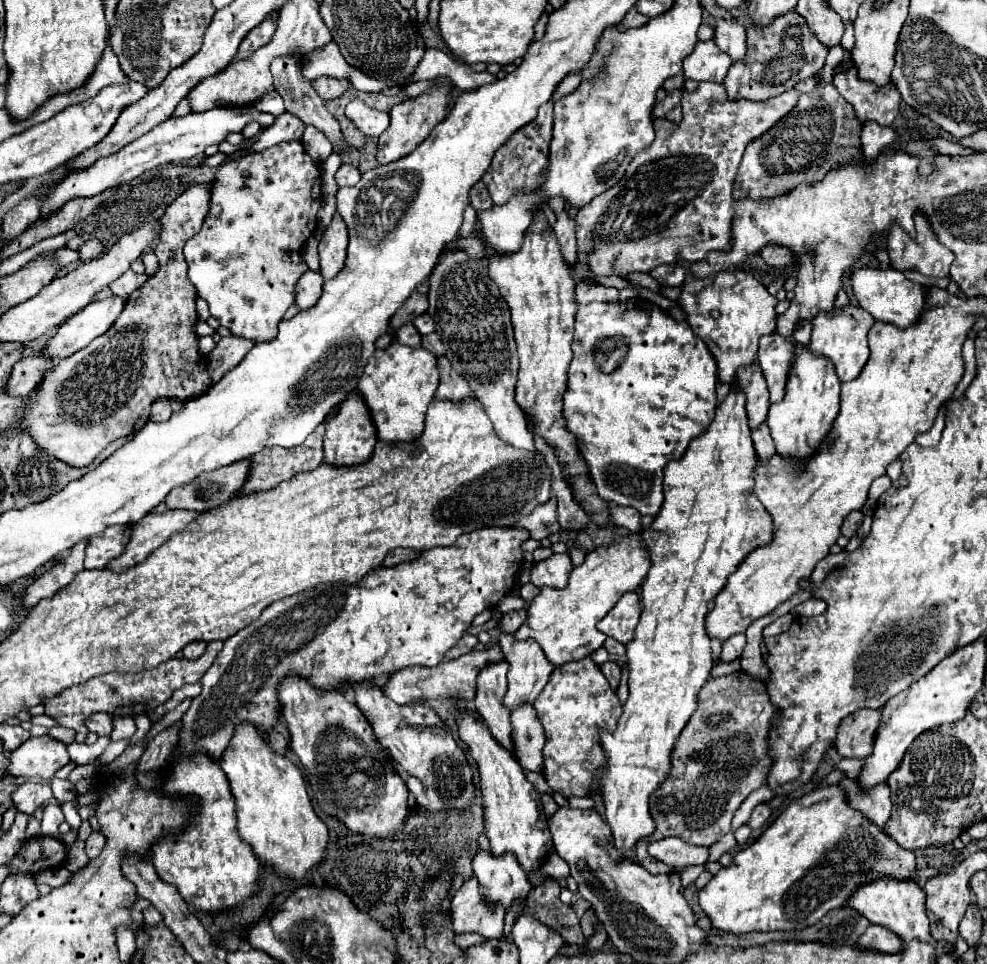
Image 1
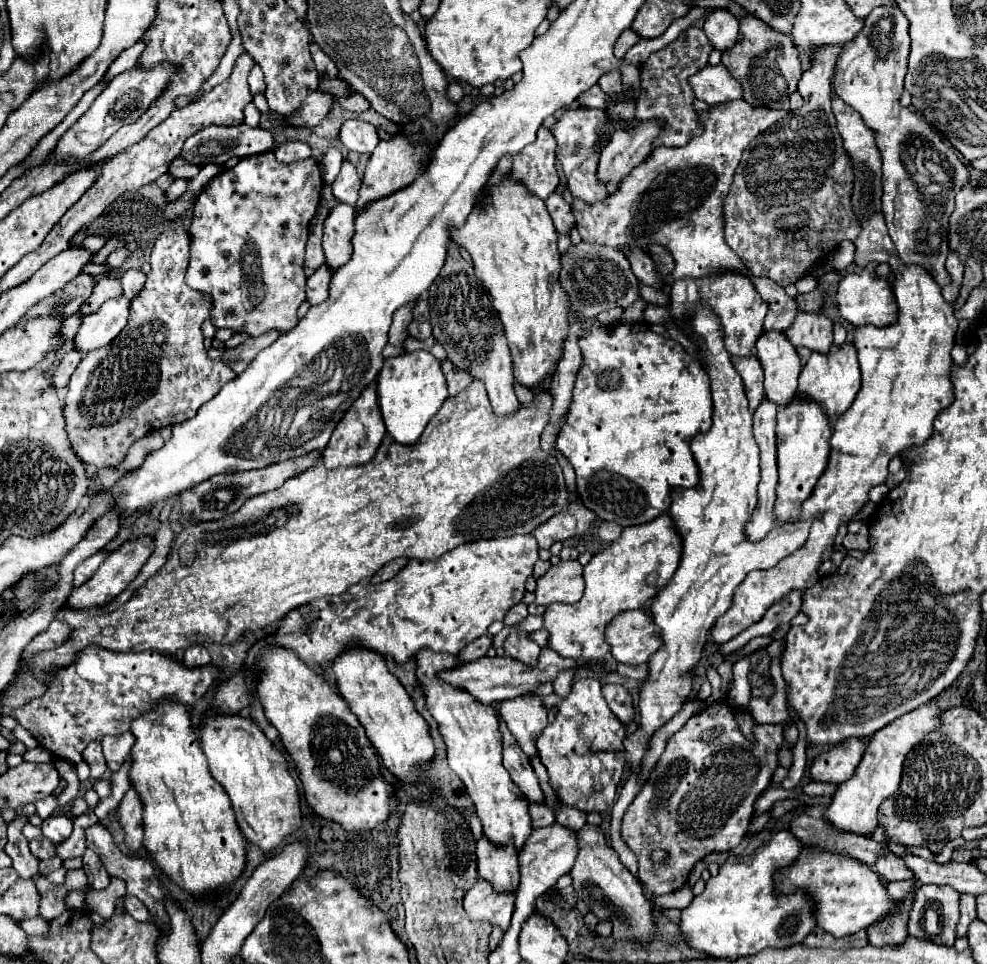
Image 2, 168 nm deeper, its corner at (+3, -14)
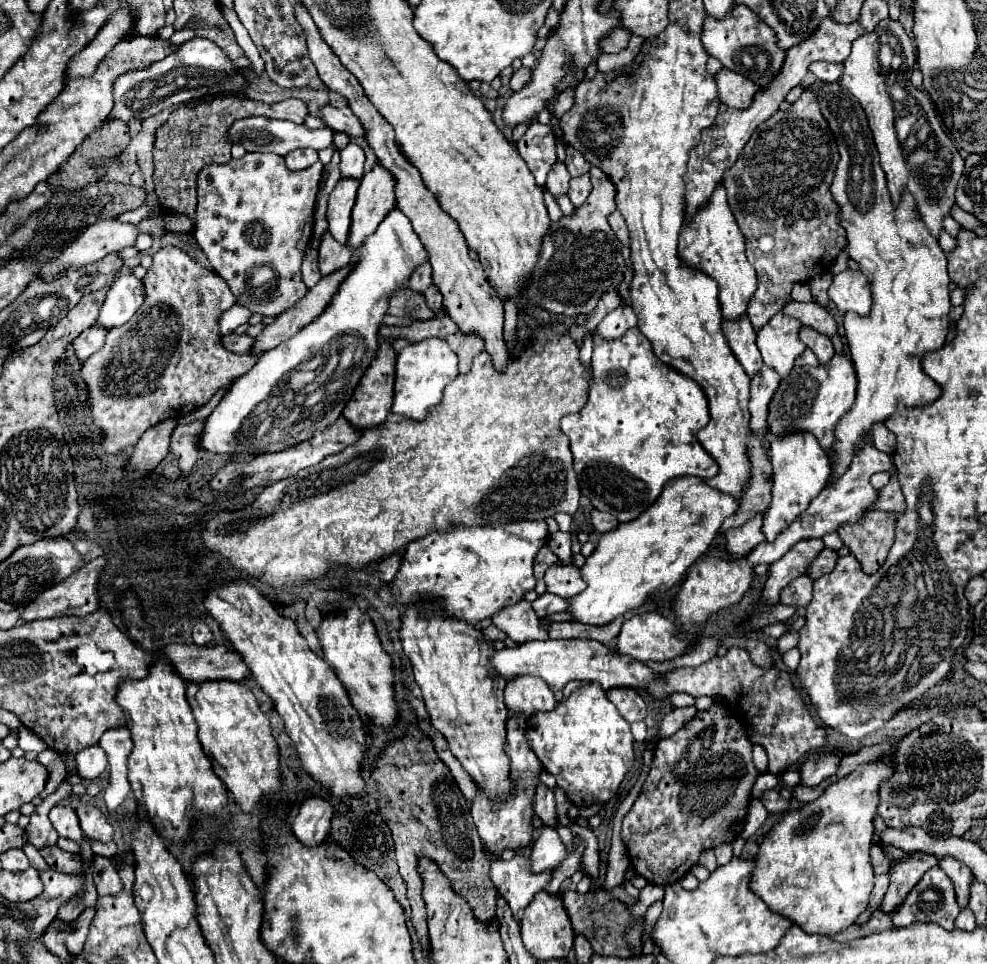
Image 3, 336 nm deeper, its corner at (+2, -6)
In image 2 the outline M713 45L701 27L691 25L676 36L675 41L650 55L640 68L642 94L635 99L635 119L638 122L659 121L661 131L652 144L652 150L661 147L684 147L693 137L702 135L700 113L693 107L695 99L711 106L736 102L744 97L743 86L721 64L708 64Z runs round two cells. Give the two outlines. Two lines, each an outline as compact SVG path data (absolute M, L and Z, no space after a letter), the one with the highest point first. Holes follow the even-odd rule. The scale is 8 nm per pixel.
M691 25L676 36L675 41L650 55L640 68L642 94L635 99L635 119L638 122L659 121L661 131L652 144L652 150L661 147L684 147L693 137L702 135L704 127L700 124L700 113L693 107L696 99L691 88L690 77L704 70L708 65L713 45L701 27Z
M708 64L690 77L690 84L696 99L711 106L736 102L744 97L741 83L721 64Z

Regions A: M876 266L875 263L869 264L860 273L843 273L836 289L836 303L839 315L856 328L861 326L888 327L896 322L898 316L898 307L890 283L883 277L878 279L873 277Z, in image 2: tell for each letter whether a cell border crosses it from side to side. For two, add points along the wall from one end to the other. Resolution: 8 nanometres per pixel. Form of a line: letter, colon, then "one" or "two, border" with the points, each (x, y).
A: one

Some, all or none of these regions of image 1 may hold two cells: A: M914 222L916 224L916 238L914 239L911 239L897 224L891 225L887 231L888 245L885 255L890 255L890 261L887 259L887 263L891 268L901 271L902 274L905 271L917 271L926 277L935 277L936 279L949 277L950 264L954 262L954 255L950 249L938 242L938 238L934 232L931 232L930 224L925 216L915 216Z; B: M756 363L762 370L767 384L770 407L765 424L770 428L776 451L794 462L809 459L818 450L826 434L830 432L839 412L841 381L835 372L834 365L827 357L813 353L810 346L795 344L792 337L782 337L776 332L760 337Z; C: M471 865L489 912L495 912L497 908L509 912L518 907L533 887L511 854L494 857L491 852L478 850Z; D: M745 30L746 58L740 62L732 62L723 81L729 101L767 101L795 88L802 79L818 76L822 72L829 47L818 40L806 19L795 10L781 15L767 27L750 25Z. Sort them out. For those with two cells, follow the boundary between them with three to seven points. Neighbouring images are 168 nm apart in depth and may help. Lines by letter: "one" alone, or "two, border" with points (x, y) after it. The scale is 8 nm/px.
A: one
B: two, border (795, 344), (784, 385), (784, 395), (780, 400), (770, 405)
C: one
D: one

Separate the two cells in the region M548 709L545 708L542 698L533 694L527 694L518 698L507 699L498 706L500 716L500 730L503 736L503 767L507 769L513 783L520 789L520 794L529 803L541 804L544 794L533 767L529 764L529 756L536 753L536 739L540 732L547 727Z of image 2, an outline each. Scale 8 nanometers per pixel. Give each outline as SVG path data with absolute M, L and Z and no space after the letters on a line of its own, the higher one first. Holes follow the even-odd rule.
M533 694L507 699L498 706L500 720L505 722L523 754L527 756L532 756L537 751L536 739L547 727L547 713L542 698Z
M500 720L500 730L503 736L503 767L529 803L543 803L544 794L533 767L529 764L529 756L523 754L503 720Z

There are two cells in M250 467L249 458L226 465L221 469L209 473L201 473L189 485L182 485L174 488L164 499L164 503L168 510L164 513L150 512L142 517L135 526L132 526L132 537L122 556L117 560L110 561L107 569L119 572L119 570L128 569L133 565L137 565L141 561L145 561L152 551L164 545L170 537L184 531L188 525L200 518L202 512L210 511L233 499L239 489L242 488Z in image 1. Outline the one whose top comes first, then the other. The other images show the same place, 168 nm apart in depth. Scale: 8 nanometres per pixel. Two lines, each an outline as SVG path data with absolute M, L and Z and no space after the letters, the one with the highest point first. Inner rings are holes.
M249 458L241 461L226 465L221 469L209 473L201 473L189 485L182 485L181 487L174 488L164 499L164 503L168 510L194 510L196 512L206 512L210 509L222 505L233 499L239 489L242 488L244 481L248 474L250 467Z
M167 510L164 513L154 511L148 513L138 523L135 523L135 526L132 526L132 537L125 549L125 553L117 557L117 560L110 561L107 569L119 572L119 570L128 569L128 567L145 561L152 551L164 545L176 533L184 531L190 523L198 520L200 515L202 515L202 512L196 512L194 510Z

